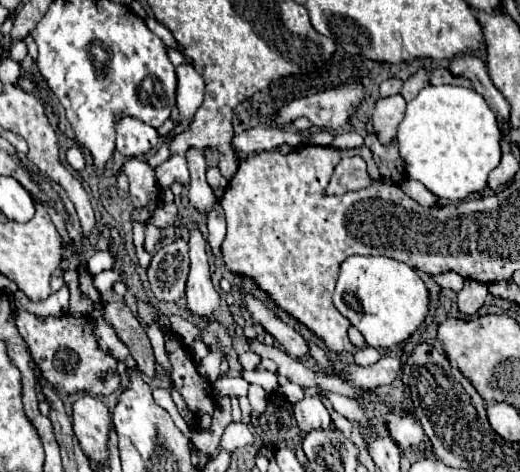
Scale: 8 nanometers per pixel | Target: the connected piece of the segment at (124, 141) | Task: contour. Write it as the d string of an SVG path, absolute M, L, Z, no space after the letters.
M121 119L117 125L117 151L125 157L147 155L157 145L157 131L139 119Z

